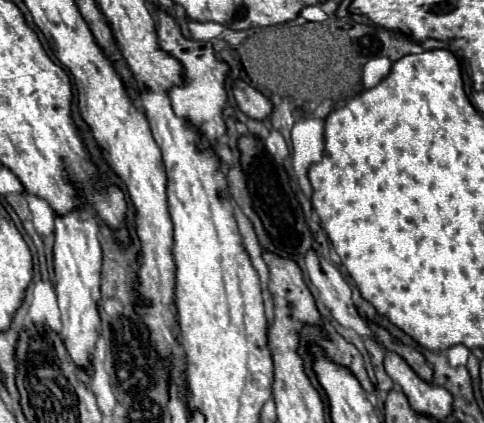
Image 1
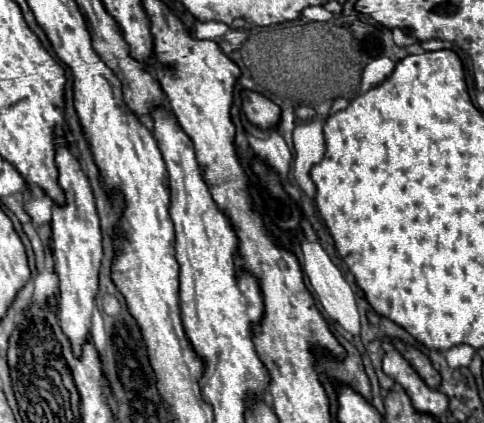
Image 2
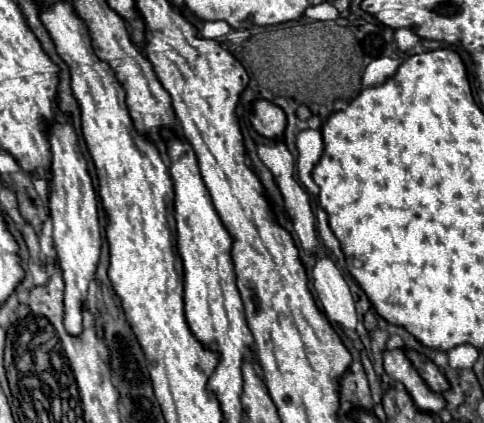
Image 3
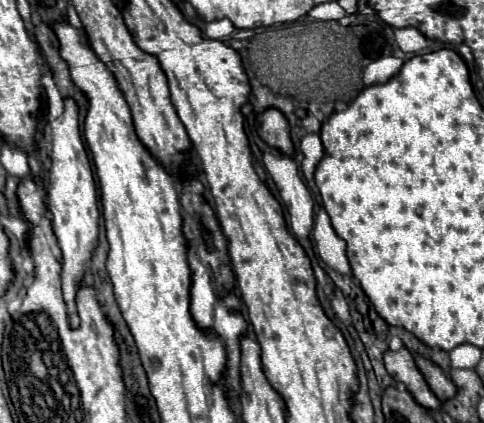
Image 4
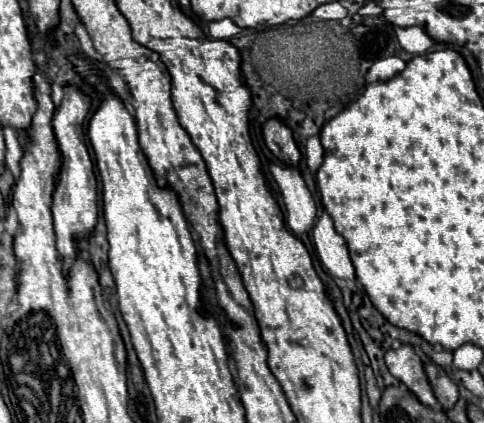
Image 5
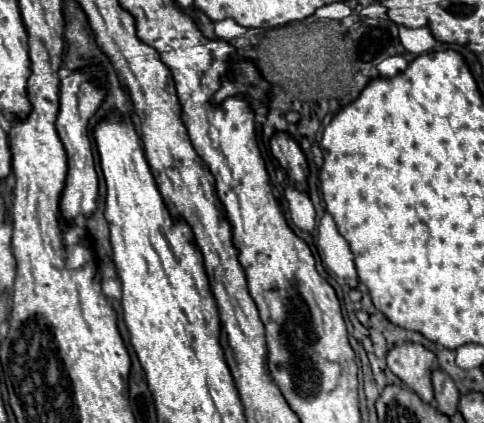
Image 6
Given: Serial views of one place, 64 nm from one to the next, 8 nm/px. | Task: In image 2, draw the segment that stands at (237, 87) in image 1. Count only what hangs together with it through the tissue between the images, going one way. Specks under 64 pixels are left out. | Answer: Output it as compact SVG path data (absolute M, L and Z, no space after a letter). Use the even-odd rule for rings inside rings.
M242 90L240 98L242 98L242 110L252 124L256 124L264 130L278 124L280 108L276 108L276 104L272 104L272 100L268 100L266 96L262 96L254 90Z

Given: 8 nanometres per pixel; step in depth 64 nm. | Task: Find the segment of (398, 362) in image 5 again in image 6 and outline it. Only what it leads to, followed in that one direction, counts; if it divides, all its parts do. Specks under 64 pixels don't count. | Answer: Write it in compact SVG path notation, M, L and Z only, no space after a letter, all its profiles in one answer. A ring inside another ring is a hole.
M398 344L388 352L386 360L388 368L426 404L434 402L430 372L436 356L430 350L420 344Z

